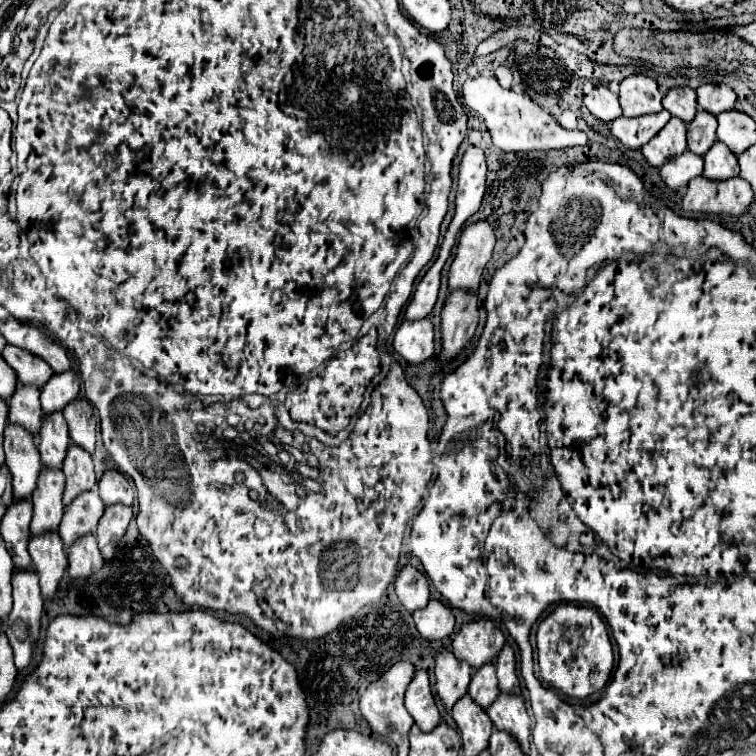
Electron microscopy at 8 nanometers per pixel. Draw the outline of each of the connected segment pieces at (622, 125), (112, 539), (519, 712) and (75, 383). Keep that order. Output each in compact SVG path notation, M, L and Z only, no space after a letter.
M661 110L659 114L651 114L651 116L639 116L639 118L619 116L611 122L611 134L627 148L639 150L669 122L669 118L671 114L667 110Z
M115 504L111 508L105 508L103 520L99 520L99 528L97 528L97 542L99 542L101 556L105 560L113 560L117 546L119 546L121 538L125 536L129 520L131 520L129 506Z
M499 696L491 708L487 708L487 714L493 722L493 726L501 732L511 734L521 750L529 754L529 744L531 744L531 720L525 710L525 702L521 696Z
M73 370L63 372L61 376L53 376L47 382L47 388L41 388L41 408L45 414L61 412L67 404L77 400L79 396L79 378Z

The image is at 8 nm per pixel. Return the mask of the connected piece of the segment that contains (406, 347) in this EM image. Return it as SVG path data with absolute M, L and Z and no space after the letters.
M429 318L409 322L405 320L393 338L395 352L409 364L421 364L433 356L433 324Z

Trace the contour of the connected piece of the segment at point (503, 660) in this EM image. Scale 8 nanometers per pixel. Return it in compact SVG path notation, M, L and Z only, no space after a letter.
M505 644L503 652L499 652L499 660L495 662L497 666L497 678L499 678L499 690L503 694L521 694L517 670L515 670L515 654L511 646Z

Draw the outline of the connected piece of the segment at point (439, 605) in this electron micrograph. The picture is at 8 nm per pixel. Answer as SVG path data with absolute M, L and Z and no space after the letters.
M431 598L425 608L415 610L413 620L415 620L415 626L421 634L421 638L425 638L429 642L447 638L455 628L455 616L453 616L451 608L435 598Z

